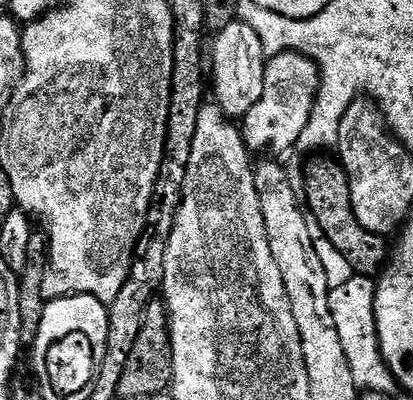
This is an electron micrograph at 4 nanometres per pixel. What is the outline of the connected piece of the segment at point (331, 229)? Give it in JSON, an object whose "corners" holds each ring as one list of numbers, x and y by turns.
{"corners":[[316,155,311,158,312,161,308,165,308,170,304,173,304,201,316,224,316,227,322,230,326,239,330,240,331,246,337,248,340,255,345,256,346,263,350,264,352,272,355,276,371,277,377,276,383,267,387,264,390,255,390,245,386,243,387,238,381,234,372,233,366,231,364,227,359,223,357,216,353,211,353,200,350,197,349,179,346,175,343,165,339,160,332,155]]}

